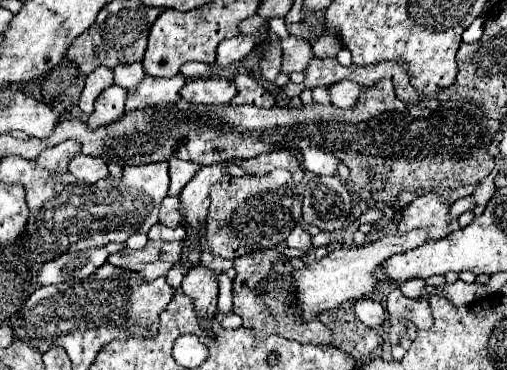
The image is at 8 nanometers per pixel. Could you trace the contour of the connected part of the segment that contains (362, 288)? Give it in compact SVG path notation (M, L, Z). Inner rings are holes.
M415 229L415 231L407 231L407 233L395 233L395 235L387 235L381 237L377 241L365 243L363 247L341 247L331 251L327 257L323 257L321 261L313 263L313 265L305 265L303 269L297 269L293 273L295 277L295 287L297 287L297 299L299 299L299 309L303 311L301 317L303 319L311 319L315 315L319 315L321 311L333 309L343 301L353 301L353 299L361 299L367 297L369 293L373 293L375 289L381 289L381 279L377 277L377 269L395 253L403 253L409 249L415 249L419 245L423 245L429 239L427 229Z

